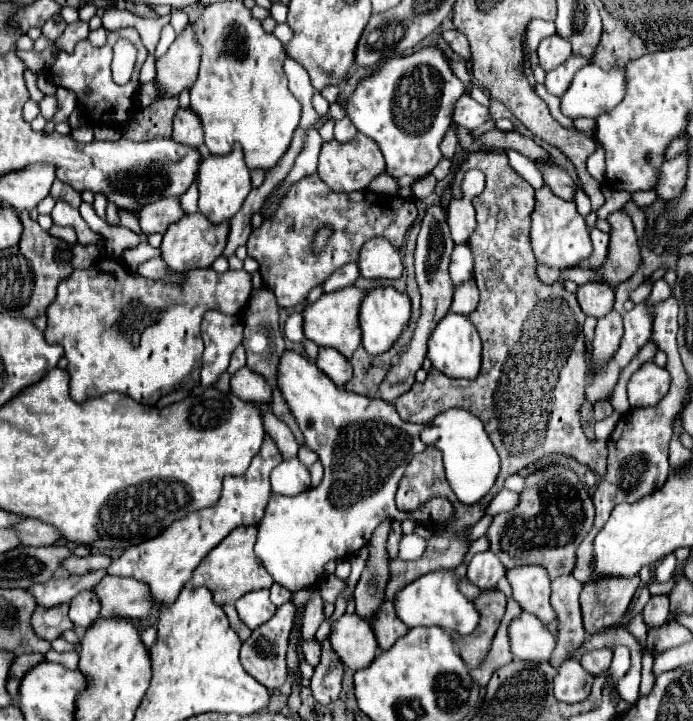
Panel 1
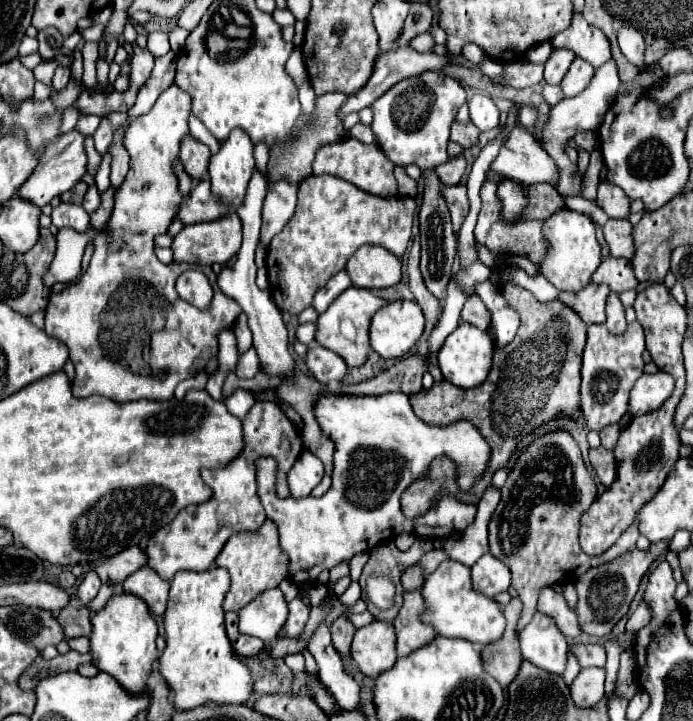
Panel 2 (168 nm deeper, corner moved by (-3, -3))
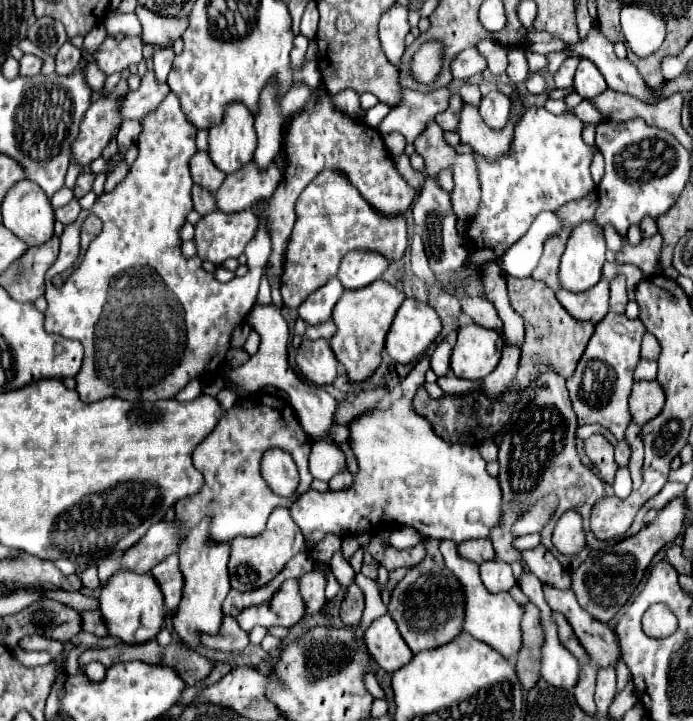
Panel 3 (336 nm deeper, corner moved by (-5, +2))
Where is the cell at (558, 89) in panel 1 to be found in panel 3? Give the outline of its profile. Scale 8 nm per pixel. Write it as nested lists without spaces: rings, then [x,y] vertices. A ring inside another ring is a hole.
[[[580,60],[578,64],[578,70],[576,70],[576,76],[574,76],[574,90],[586,98],[586,100],[592,100],[596,96],[600,96],[604,90],[606,90],[606,82],[600,74],[600,70],[588,62],[588,60]]]

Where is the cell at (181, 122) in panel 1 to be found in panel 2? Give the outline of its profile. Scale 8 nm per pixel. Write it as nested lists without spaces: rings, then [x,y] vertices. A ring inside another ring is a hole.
[[[186,137],[182,141],[180,147],[180,161],[184,165],[184,171],[192,177],[192,179],[202,179],[208,173],[208,163],[210,163],[210,149],[196,141],[194,137]]]

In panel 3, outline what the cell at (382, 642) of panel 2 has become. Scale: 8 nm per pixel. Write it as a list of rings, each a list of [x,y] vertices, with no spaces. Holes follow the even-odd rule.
[[[390,614],[376,618],[364,632],[364,644],[370,652],[370,658],[386,672],[396,672],[410,662],[412,652],[398,634],[396,622]]]

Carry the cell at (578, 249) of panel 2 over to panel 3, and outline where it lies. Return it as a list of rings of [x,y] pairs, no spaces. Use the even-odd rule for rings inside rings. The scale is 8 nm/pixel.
[[[594,220],[580,222],[566,244],[560,260],[560,286],[570,292],[584,292],[592,288],[602,274],[606,242],[602,228]]]

